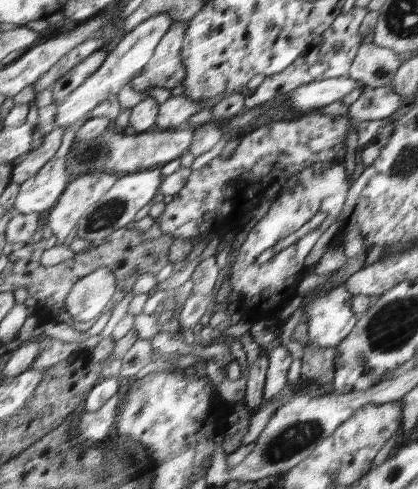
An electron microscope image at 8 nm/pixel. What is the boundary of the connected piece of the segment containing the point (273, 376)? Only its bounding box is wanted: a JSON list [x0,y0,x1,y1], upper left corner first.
[263,346,293,401]

